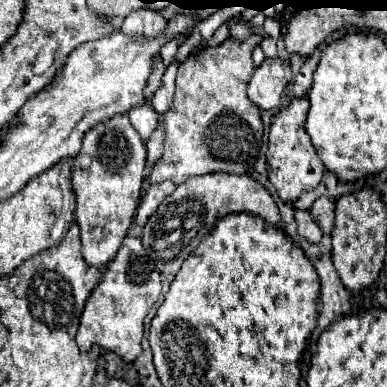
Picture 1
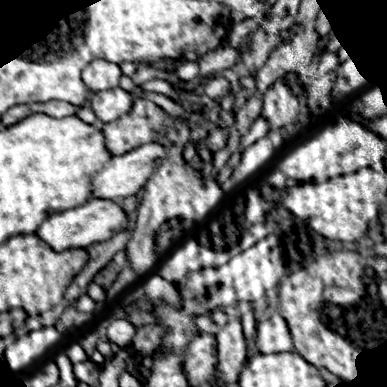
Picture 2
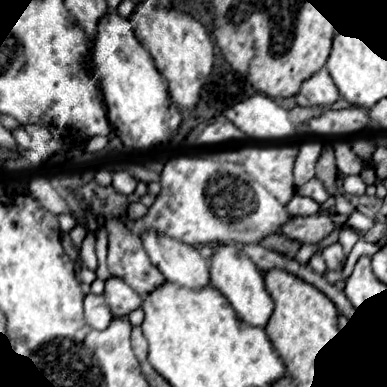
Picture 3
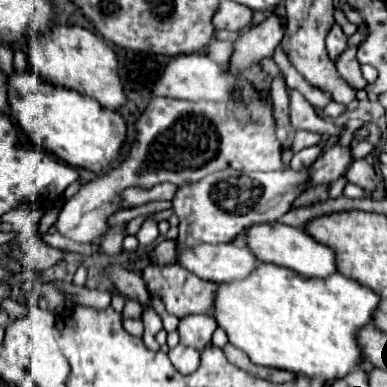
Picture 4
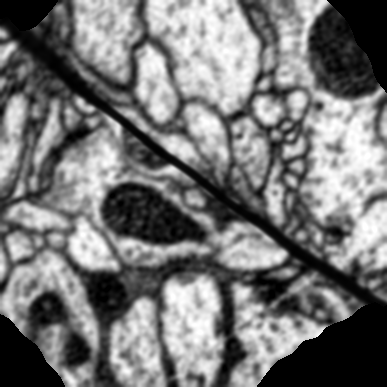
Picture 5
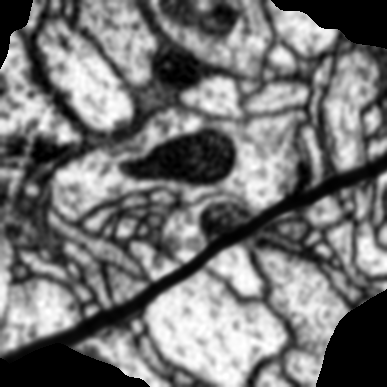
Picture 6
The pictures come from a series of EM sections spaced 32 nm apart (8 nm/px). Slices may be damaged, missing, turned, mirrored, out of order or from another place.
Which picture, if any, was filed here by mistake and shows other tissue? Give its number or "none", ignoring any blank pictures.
1

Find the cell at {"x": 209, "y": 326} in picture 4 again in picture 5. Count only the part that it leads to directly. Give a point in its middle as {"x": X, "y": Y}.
{"x": 269, "y": 108}

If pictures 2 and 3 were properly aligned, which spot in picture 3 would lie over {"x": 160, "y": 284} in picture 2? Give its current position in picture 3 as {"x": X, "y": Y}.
{"x": 299, "y": 165}

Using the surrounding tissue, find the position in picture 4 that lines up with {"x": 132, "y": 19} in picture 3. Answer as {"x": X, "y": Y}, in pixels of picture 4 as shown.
{"x": 32, "y": 69}

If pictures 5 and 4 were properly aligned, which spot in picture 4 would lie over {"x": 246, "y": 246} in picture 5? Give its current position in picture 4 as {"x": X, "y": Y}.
{"x": 98, "y": 202}

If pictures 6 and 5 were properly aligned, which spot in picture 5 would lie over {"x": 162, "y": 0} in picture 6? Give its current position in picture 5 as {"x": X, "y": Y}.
{"x": 86, "y": 360}

